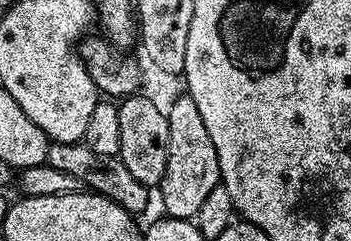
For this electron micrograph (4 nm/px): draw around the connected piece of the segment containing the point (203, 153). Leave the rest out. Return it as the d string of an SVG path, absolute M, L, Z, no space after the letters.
M181 95L174 98L172 106L167 106L166 112L170 127L170 147L166 155L166 175L162 175L158 186L160 201L164 204L163 212L167 216L192 219L195 218L198 207L202 207L202 202L210 195L210 191L214 191L214 187L221 184L218 151L214 147L214 142L210 140L210 134L206 132L206 123L202 123L202 114L198 112L192 97Z

